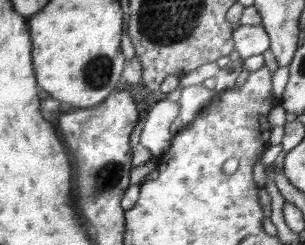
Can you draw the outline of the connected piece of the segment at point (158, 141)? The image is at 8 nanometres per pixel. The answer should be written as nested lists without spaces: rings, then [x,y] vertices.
[[[163,99],[154,106],[146,107],[139,143],[148,148],[154,157],[164,154],[171,147],[173,139],[170,124],[180,115],[179,101]]]

